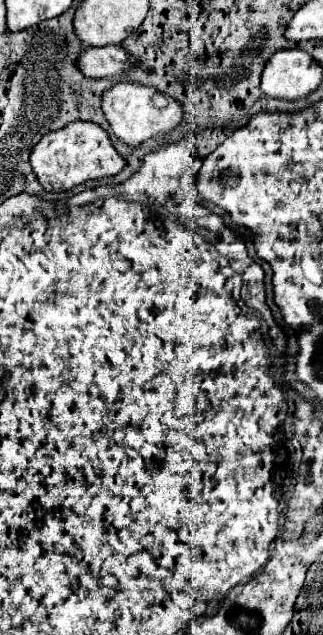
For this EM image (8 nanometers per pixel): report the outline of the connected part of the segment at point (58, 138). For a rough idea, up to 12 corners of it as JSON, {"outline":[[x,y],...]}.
{"outline":[[93,122],[43,136],[31,152],[45,192],[115,176],[125,158]]}

